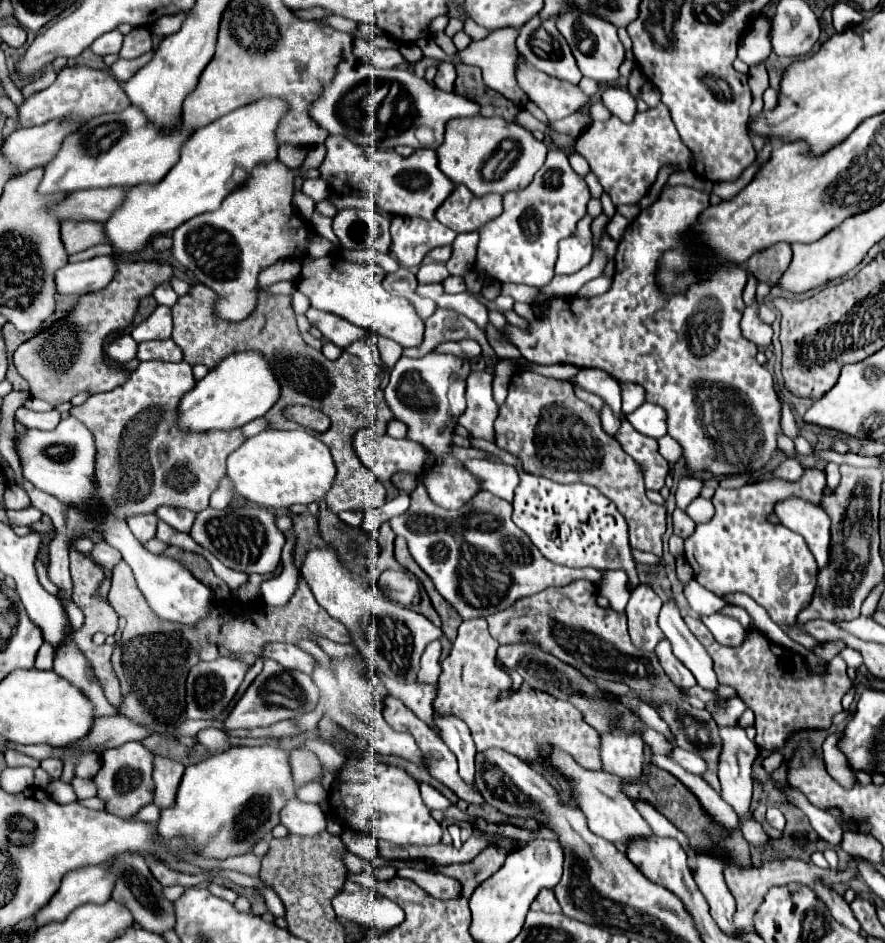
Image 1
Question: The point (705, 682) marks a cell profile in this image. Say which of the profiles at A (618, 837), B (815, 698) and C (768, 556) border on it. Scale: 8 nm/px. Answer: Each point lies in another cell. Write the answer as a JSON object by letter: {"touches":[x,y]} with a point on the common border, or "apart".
{"A":"apart","B":{"touches":[704,647]},"C":"apart"}

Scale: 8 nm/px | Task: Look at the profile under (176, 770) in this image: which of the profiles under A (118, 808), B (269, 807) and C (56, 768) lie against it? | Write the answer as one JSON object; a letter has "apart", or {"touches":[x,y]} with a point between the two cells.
{"A":{"touches":[153,779]},"B":{"touches":[176,792]},"C":"apart"}

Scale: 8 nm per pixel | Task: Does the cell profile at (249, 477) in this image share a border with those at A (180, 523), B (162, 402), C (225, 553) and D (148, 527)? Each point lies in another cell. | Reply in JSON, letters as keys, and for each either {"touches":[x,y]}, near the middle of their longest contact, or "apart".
{"A":"apart","B":{"touches":[230,454]},"C":{"touches":[266,508]},"D":"apart"}

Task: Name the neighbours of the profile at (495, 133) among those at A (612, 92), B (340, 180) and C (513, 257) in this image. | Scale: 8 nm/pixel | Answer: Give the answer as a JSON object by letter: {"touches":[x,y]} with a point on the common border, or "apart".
{"A":"apart","B":{"touches":[442,171]},"C":{"touches":[532,178]}}

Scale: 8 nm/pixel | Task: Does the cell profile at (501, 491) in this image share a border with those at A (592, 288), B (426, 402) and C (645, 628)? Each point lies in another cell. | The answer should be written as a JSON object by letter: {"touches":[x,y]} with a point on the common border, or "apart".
{"A":"apart","B":{"touches":[473,474]},"C":"apart"}

